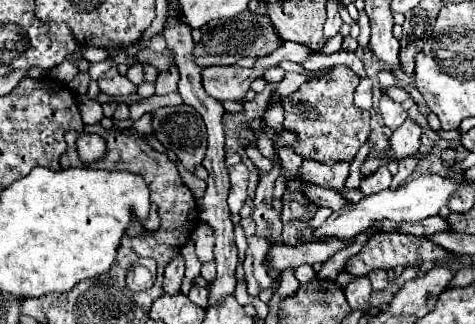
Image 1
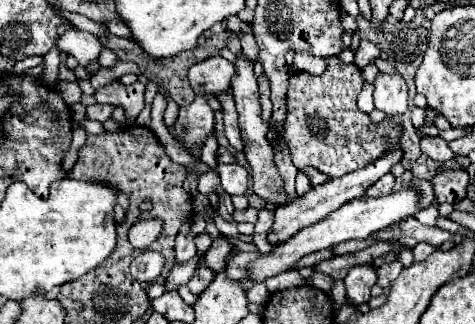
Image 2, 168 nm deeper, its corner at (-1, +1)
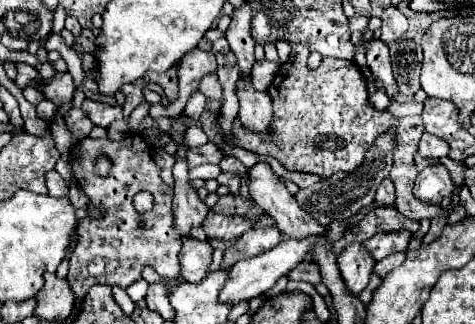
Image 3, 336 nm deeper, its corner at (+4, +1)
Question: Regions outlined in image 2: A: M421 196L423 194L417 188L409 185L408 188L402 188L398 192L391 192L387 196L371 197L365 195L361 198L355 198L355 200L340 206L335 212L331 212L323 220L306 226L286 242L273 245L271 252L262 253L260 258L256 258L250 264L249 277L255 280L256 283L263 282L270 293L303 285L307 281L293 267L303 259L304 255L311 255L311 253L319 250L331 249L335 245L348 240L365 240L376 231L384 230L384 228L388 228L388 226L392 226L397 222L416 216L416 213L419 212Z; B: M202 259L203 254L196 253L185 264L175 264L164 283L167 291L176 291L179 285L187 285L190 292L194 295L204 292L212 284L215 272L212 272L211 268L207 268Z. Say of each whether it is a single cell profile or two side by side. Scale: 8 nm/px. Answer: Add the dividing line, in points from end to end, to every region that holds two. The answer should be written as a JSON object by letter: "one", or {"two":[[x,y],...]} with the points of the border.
{"A":{"two":[[292,269],[280,271],[266,277],[262,281]]},"B":{"two":[[202,260],[196,265],[196,269],[187,281],[187,284]]}}

